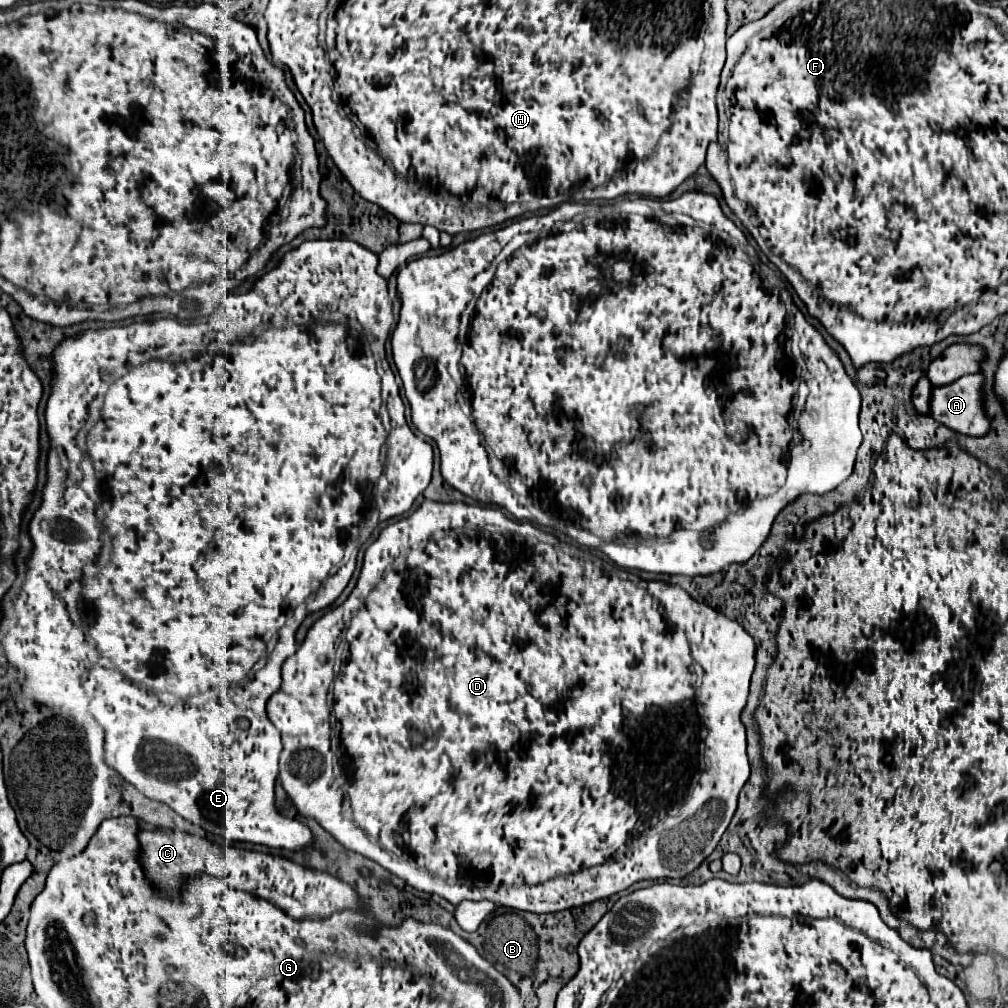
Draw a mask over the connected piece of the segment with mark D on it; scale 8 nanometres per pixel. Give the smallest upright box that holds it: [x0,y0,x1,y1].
[266,501,754,913]

